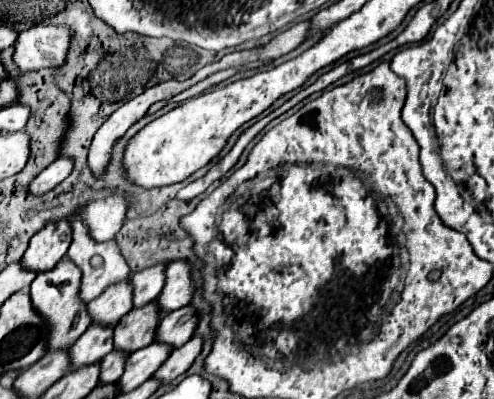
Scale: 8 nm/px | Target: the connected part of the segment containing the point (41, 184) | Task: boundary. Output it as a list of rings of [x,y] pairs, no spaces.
[[[60,155],[50,167],[46,167],[30,185],[32,195],[44,195],[50,189],[54,189],[58,183],[62,183],[72,173],[74,161],[68,155]]]

